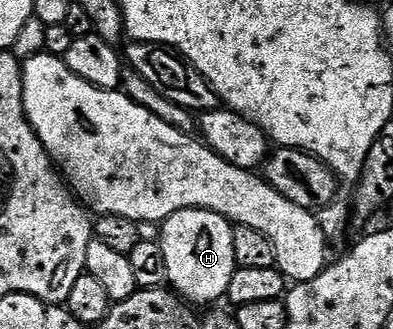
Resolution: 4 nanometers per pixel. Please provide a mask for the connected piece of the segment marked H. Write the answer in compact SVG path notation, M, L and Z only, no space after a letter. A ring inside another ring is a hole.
M181 209L161 222L161 229L169 288L195 306L223 300L236 268L232 251L234 225L207 209Z

